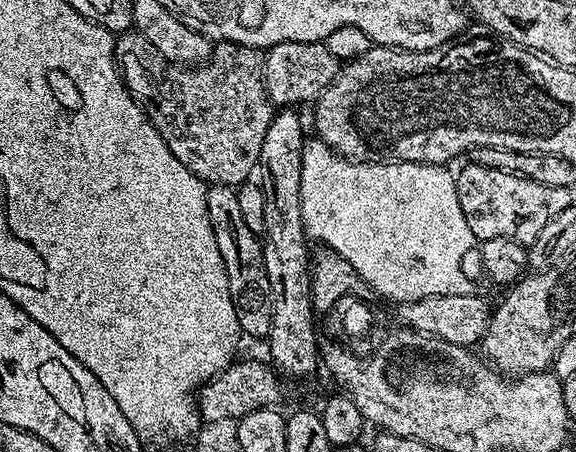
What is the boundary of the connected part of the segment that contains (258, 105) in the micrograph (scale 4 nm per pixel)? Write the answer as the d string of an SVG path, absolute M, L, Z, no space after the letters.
M128 30L118 33L115 42L115 59L118 63L120 73L123 77L124 84L130 90L131 95L138 100L140 106L143 107L147 117L151 120L151 125L158 130L161 138L165 138L165 142L169 146L169 150L173 150L173 154L183 165L193 174L199 176L200 181L212 184L229 184L238 186L248 179L247 176L251 171L260 167L259 155L263 149L265 142L265 132L269 130L271 125L271 117L273 115L273 105L269 97L267 97L267 84L263 80L263 64L265 56L260 49L257 48L242 48L240 44L225 44L220 43L214 49L210 60L206 61L202 66L184 66L174 64L169 58L165 58L165 54L161 54L161 50L157 50L157 46L153 46L153 42L149 42L149 38L145 38L141 33L134 30Z

